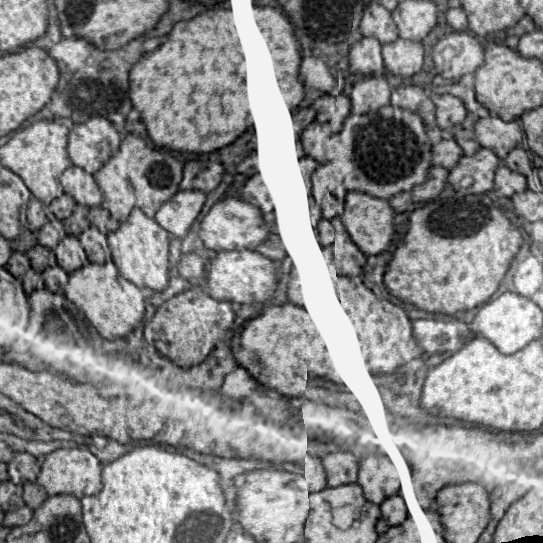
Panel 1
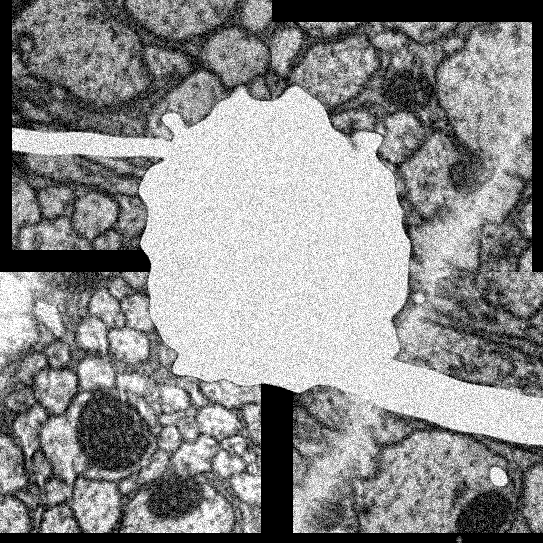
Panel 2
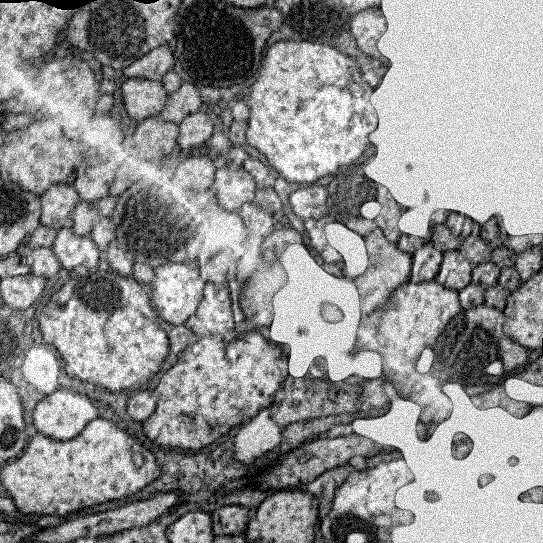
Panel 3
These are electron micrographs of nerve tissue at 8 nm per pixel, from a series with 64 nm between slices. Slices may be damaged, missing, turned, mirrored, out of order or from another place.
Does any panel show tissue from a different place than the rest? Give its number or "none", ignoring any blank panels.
none

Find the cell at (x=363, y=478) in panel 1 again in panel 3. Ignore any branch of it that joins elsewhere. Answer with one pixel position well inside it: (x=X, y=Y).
(x=191, y=534)

